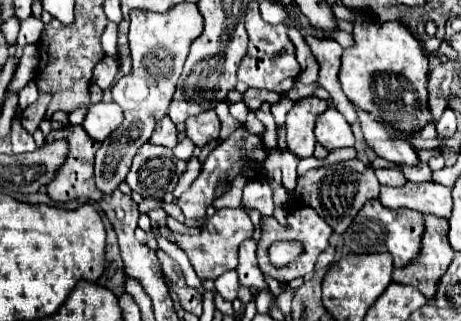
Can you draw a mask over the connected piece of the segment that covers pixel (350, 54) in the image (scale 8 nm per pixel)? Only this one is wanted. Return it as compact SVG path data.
M358 16L352 38L354 44L344 50L338 74L338 82L348 100L402 132L424 128L430 122L426 108L428 58L410 30L400 22L376 22Z

